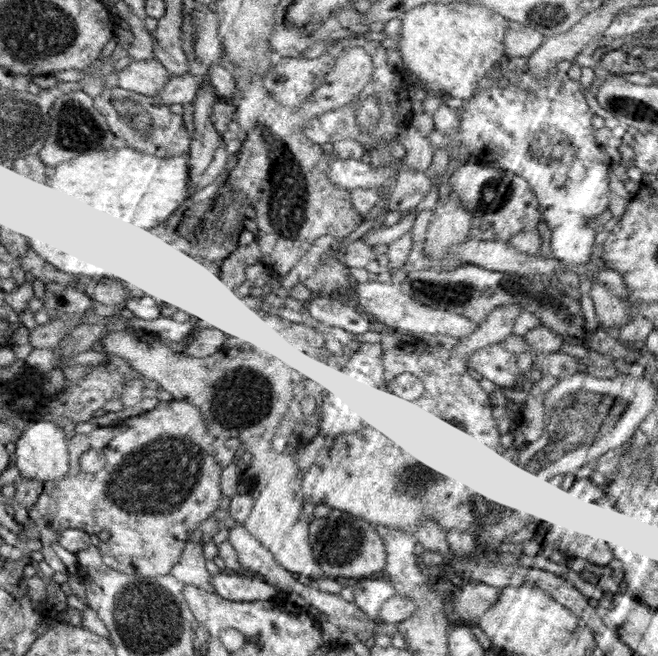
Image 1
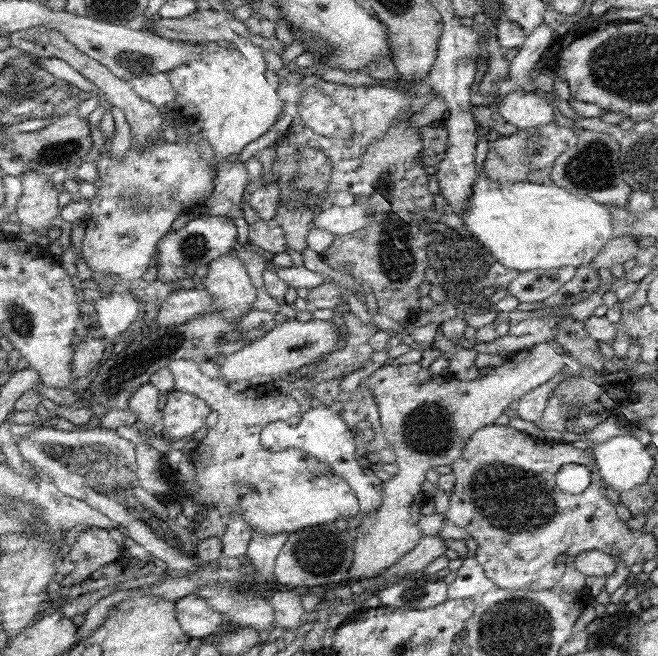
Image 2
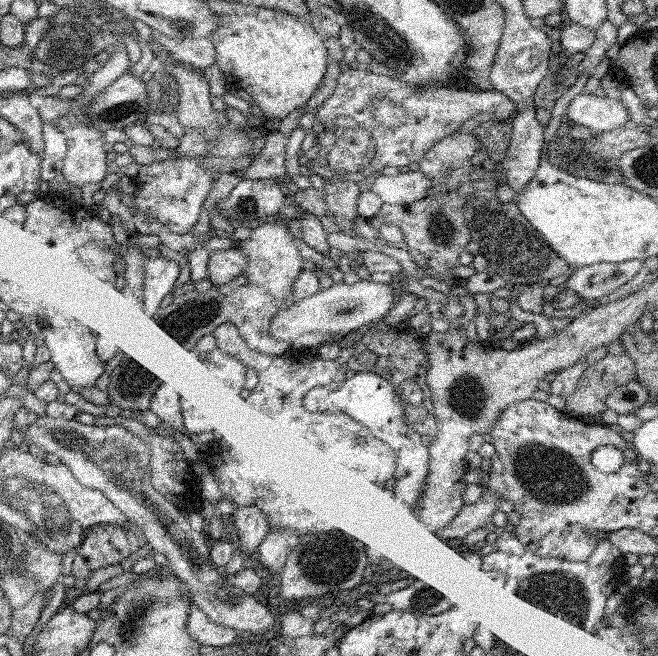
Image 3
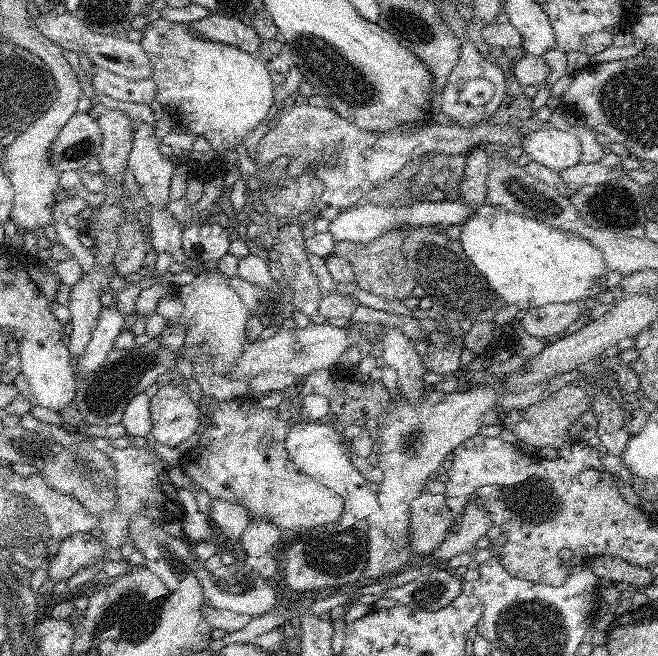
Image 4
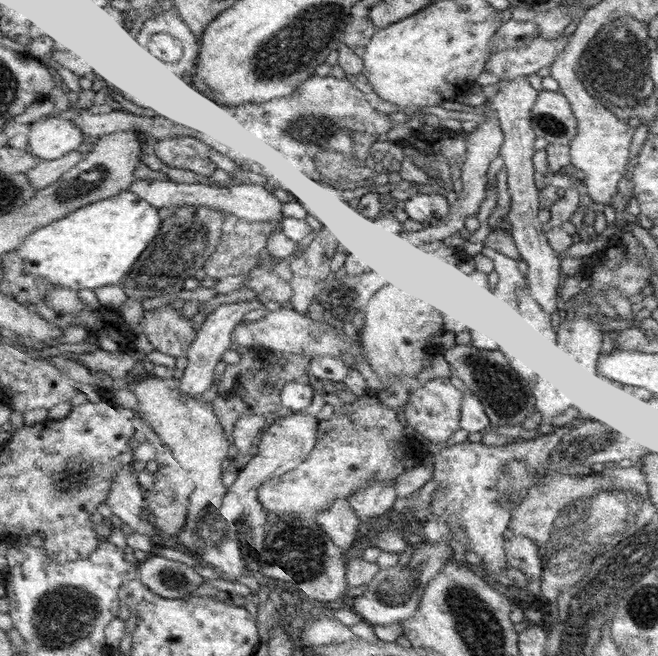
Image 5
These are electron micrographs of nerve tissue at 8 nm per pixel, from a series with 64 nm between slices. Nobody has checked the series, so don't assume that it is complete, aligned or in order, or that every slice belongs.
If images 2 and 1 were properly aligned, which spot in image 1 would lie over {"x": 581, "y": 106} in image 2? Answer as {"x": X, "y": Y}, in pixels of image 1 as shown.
{"x": 85, "y": 72}

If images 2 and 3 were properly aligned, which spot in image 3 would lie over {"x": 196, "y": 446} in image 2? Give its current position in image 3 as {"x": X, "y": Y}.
{"x": 214, "y": 443}

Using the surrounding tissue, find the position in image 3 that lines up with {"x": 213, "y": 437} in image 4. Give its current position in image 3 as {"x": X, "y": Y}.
{"x": 261, "y": 397}

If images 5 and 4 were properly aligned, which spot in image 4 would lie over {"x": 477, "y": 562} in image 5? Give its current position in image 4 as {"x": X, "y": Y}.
{"x": 122, "y": 560}

